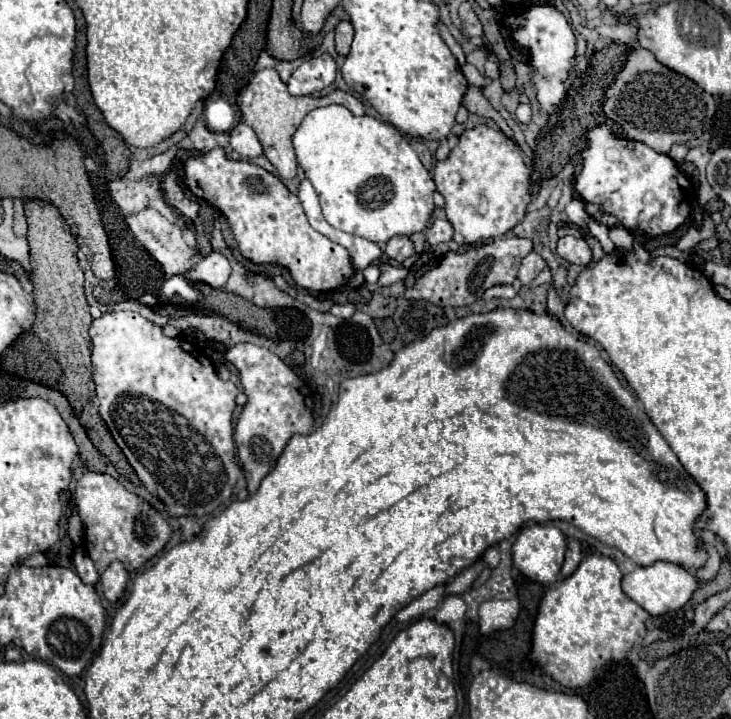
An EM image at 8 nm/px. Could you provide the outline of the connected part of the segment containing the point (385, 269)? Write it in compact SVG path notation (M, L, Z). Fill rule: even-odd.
M382 264L380 268L382 268L382 276L380 276L380 282L378 284L382 284L382 286L394 284L398 280L404 280L408 276L408 272L410 272L404 266L392 266L392 264Z

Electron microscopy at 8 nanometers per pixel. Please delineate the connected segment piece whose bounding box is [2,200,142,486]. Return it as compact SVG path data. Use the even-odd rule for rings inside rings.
M26 200L26 218L32 260L32 284L36 300L36 322L30 334L20 336L14 342L14 346L10 346L4 352L2 368L12 374L20 374L26 380L40 382L44 386L60 390L68 398L80 424L86 428L92 444L114 464L120 476L124 476L136 486L142 486L98 414L98 398L94 392L88 338L88 326L92 324L92 316L90 304L86 302L84 294L84 272L76 258L78 242L70 234L70 230L64 230L66 222L54 206Z

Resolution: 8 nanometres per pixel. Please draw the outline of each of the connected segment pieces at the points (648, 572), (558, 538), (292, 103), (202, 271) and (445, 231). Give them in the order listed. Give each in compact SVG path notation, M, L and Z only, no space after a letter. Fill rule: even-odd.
M654 562L650 566L640 566L634 572L626 574L622 580L624 592L634 602L638 602L644 610L648 610L652 616L660 616L660 614L682 608L700 586L702 586L702 582L696 578L696 574L692 574L690 570L686 570L680 564L672 564L672 562Z
M534 524L520 530L512 546L514 566L534 582L550 586L558 580L566 554L566 538L552 524Z
M266 68L266 70L256 72L254 78L250 80L250 84L246 88L242 88L240 94L238 94L238 106L242 110L242 118L258 134L260 144L264 146L264 154L274 164L274 168L278 170L280 178L294 178L296 176L298 162L296 162L296 152L294 152L294 146L292 146L292 134L300 126L302 118L308 112L312 112L314 108L328 106L328 104L342 104L356 116L364 116L366 114L364 104L354 94L344 92L344 90L334 90L328 96L320 96L320 98L314 98L314 96L292 96L288 92L288 86L280 80L280 76L278 76L278 72L274 68Z
M212 252L208 258L202 258L198 264L194 264L184 276L190 282L206 282L212 288L224 288L230 274L232 274L230 260L220 252Z
M434 220L432 226L426 230L426 242L430 246L436 246L440 242L448 242L452 238L452 234L454 234L454 230L448 220Z

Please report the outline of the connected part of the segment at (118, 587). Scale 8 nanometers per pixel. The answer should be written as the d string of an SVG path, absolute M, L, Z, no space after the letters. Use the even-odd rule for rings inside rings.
M118 560L112 562L106 568L106 572L100 576L100 584L102 584L102 592L104 592L106 600L116 602L122 596L126 582L128 582L128 572L124 570L124 564Z

